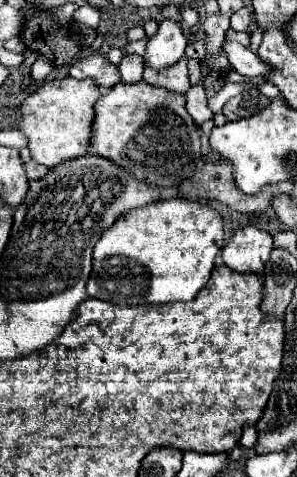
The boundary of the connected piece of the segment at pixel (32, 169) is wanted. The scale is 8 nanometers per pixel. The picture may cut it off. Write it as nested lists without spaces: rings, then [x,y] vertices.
[[[29,161],[29,163],[25,163],[25,173],[27,173],[27,179],[29,179],[29,181],[43,179],[43,177],[47,175],[47,171],[49,171],[49,167],[43,167],[43,165],[35,163],[35,161]]]

